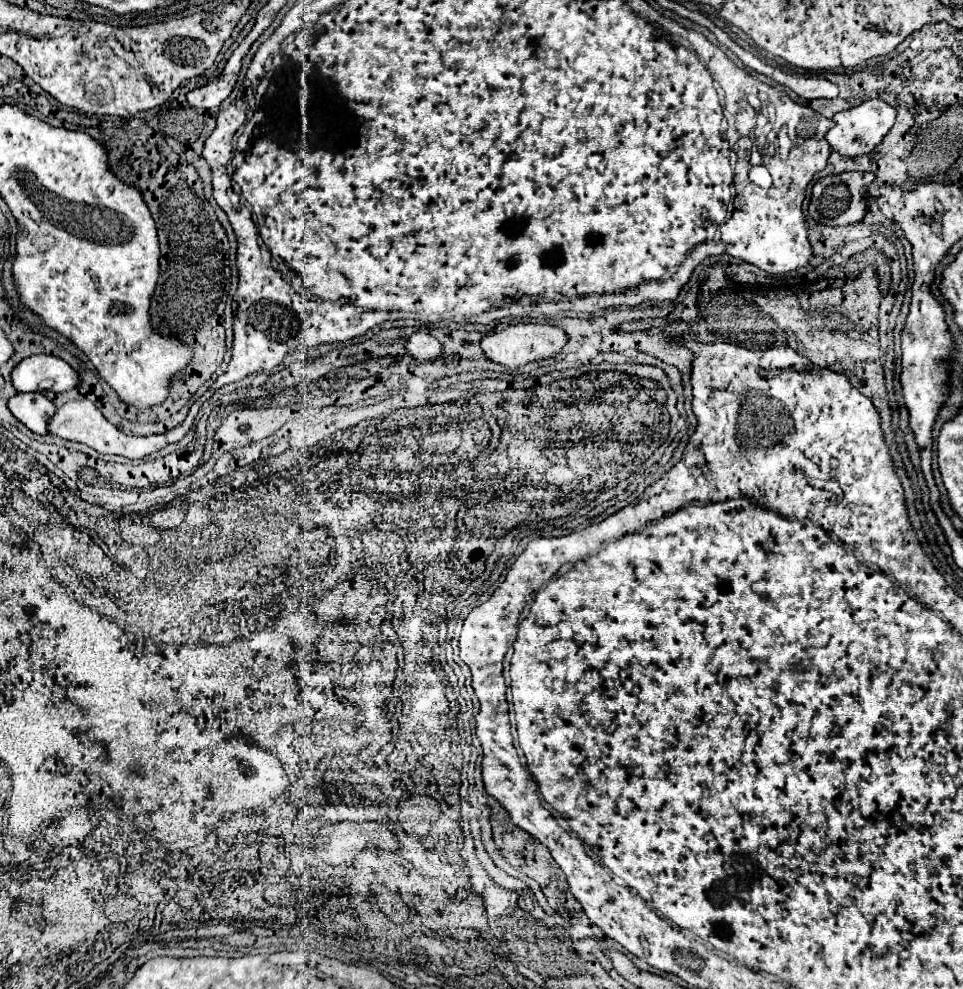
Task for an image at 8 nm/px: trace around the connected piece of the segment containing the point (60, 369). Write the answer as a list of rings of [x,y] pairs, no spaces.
[[[47,354],[25,358],[13,370],[11,378],[13,378],[13,386],[19,392],[39,392],[41,382],[45,378],[55,380],[55,386],[51,388],[53,392],[67,392],[81,386],[81,376],[65,360]]]

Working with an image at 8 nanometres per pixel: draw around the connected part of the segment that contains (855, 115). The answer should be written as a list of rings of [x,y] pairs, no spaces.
[[[867,100],[867,102],[851,108],[851,110],[837,112],[833,116],[835,126],[825,134],[825,138],[831,144],[831,148],[843,156],[869,154],[883,140],[883,136],[891,130],[891,126],[895,122],[895,114],[897,112],[889,104],[885,104],[883,100]]]

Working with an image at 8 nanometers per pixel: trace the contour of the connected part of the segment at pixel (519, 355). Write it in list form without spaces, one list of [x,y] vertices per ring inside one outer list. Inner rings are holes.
[[[517,324],[517,326],[507,326],[501,332],[489,334],[481,340],[481,350],[485,352],[485,356],[497,364],[503,364],[507,368],[515,368],[515,366],[523,366],[535,360],[543,360],[543,358],[553,358],[557,352],[561,352],[561,348],[567,342],[567,334],[557,328],[557,326],[549,326],[549,324]]]

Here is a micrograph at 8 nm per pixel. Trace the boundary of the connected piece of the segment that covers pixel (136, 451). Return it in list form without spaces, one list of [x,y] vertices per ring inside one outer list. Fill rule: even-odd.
[[[91,400],[67,402],[65,406],[57,408],[55,416],[49,420],[49,434],[61,436],[65,440],[83,442],[89,448],[97,450],[99,454],[119,454],[119,456],[125,456],[125,458],[131,458],[131,460],[137,460],[137,458],[143,458],[143,456],[147,456],[147,454],[151,454],[155,450],[161,450],[161,448],[165,448],[171,442],[179,442],[189,432],[189,428],[191,428],[191,414],[185,418],[185,422],[181,426],[177,426],[177,428],[173,428],[171,432],[165,432],[165,434],[157,434],[157,436],[125,434],[123,430],[113,426]]]

